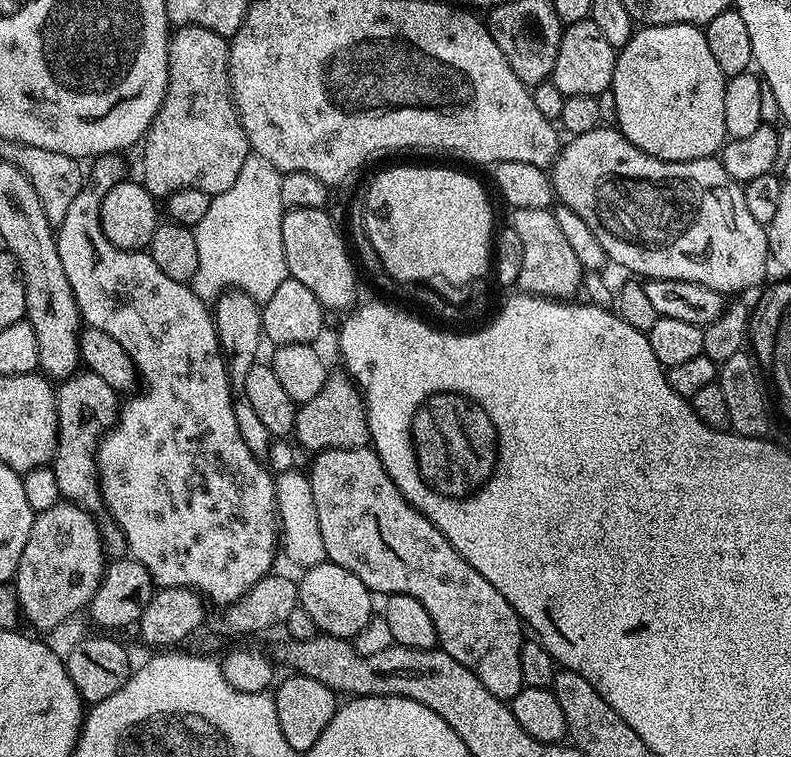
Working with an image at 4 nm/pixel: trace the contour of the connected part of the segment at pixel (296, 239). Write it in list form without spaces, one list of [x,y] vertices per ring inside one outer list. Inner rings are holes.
[[[324,208],[287,209],[282,218],[282,250],[286,254],[289,277],[308,287],[326,310],[333,308],[343,313],[357,303],[357,265],[345,237],[344,240],[340,237],[335,222],[326,213]]]

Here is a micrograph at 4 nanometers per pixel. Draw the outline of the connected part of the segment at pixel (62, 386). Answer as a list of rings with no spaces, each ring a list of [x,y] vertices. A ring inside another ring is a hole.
[[[77,370],[55,385],[58,410],[58,438],[56,452],[52,455],[50,471],[56,488],[67,503],[85,508],[94,518],[100,531],[104,555],[109,561],[121,560],[129,555],[128,543],[114,518],[109,514],[100,493],[100,477],[96,475],[96,450],[98,441],[113,424],[118,415],[118,393],[98,374]]]

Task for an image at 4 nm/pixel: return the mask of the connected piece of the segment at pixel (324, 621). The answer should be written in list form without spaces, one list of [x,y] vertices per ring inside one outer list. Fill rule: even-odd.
[[[316,562],[312,569],[305,574],[304,577],[299,577],[299,607],[306,610],[306,614],[310,614],[310,618],[314,618],[317,629],[325,636],[337,636],[346,641],[351,641],[353,638],[363,632],[374,618],[372,612],[372,600],[374,593],[366,587],[362,582],[362,578],[357,578],[355,574],[350,574],[350,570],[346,570],[342,566],[331,562]]]

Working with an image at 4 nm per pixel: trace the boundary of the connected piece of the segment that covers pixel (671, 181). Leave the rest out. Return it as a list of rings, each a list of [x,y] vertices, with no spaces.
[[[601,126],[590,130],[586,134],[578,134],[571,137],[561,147],[560,155],[556,157],[555,164],[550,169],[552,177],[552,191],[559,203],[570,206],[578,218],[586,221],[586,226],[594,230],[594,238],[602,242],[602,250],[606,250],[609,261],[614,265],[621,264],[622,267],[636,278],[649,278],[652,280],[681,280],[682,282],[698,282],[702,286],[710,286],[710,290],[718,290],[725,294],[731,292],[744,292],[755,284],[765,283],[764,275],[768,272],[770,265],[770,253],[768,250],[768,234],[765,225],[754,222],[750,209],[746,206],[746,198],[741,181],[730,178],[726,170],[721,166],[719,159],[709,158],[706,160],[691,160],[690,162],[670,162],[659,160],[634,146],[615,127],[607,128]]]

